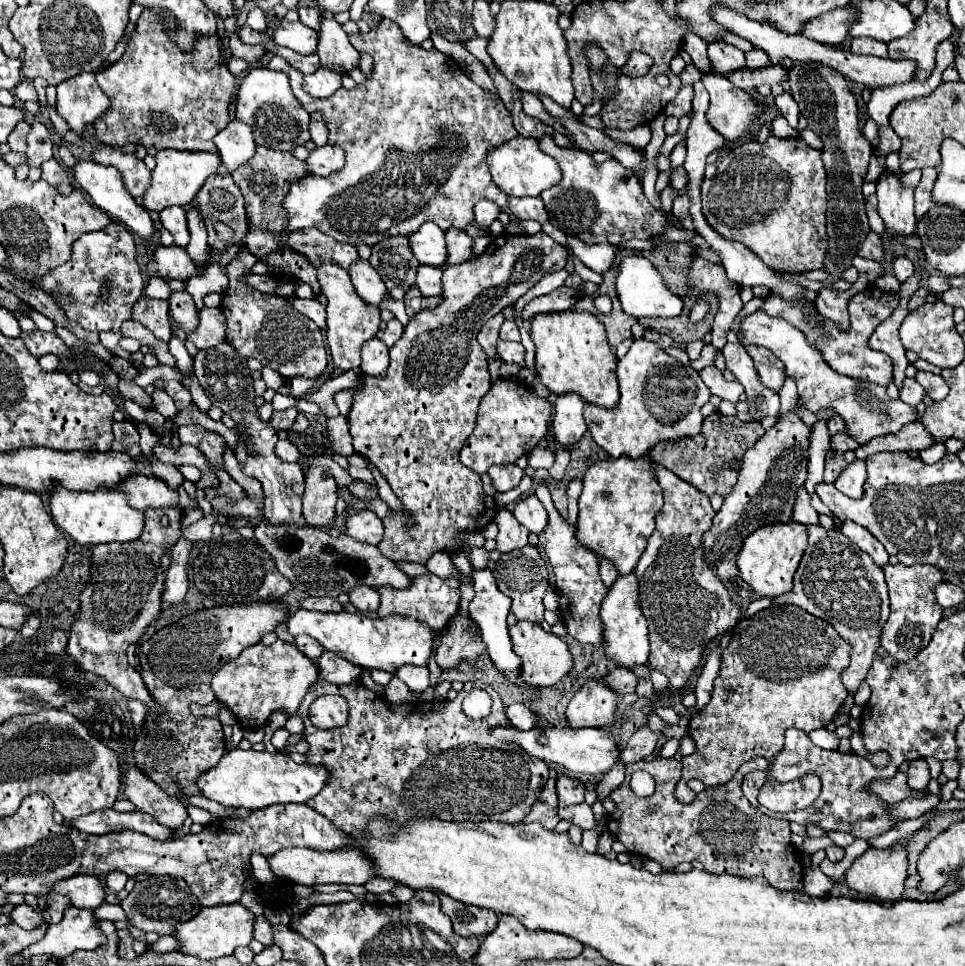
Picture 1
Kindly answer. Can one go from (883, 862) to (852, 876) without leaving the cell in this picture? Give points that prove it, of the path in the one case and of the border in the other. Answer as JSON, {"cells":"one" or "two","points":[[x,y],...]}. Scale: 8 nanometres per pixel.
{"cells":"one","points":[[872,877]]}

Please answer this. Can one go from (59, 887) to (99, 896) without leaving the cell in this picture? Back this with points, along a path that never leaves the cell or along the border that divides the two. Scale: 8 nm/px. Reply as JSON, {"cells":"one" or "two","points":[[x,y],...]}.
{"cells":"one","points":[[79,893]]}

